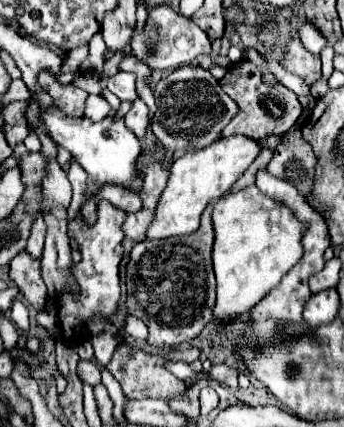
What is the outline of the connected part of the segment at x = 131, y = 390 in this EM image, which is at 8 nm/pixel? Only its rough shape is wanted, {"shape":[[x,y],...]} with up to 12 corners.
{"shape":[[128,343],[106,367],[128,399],[170,397],[186,385],[164,361],[196,361],[188,347],[164,355]]}

